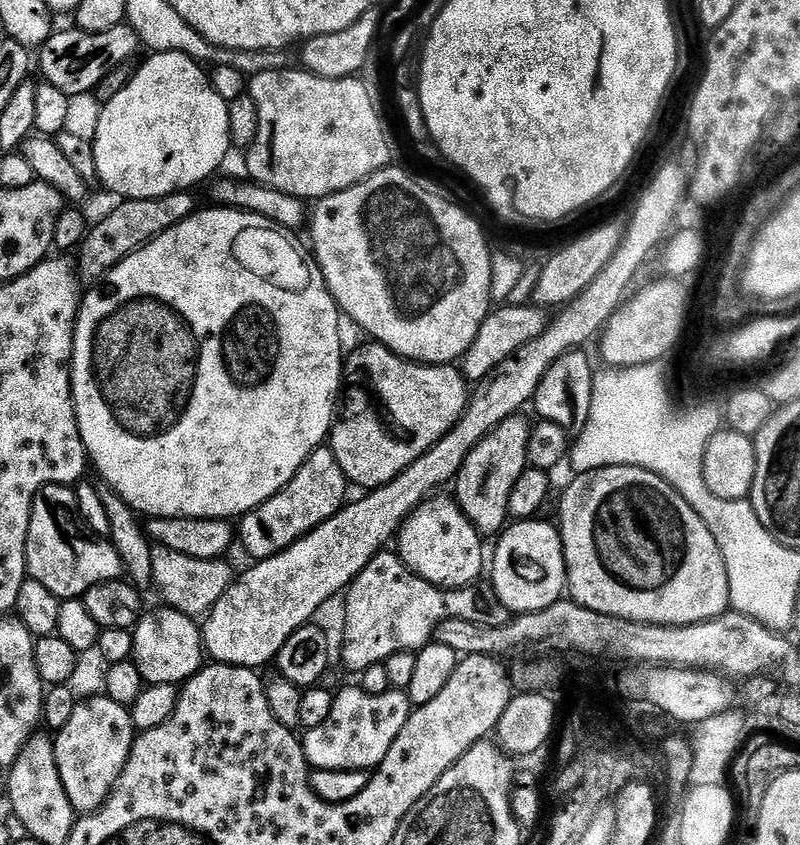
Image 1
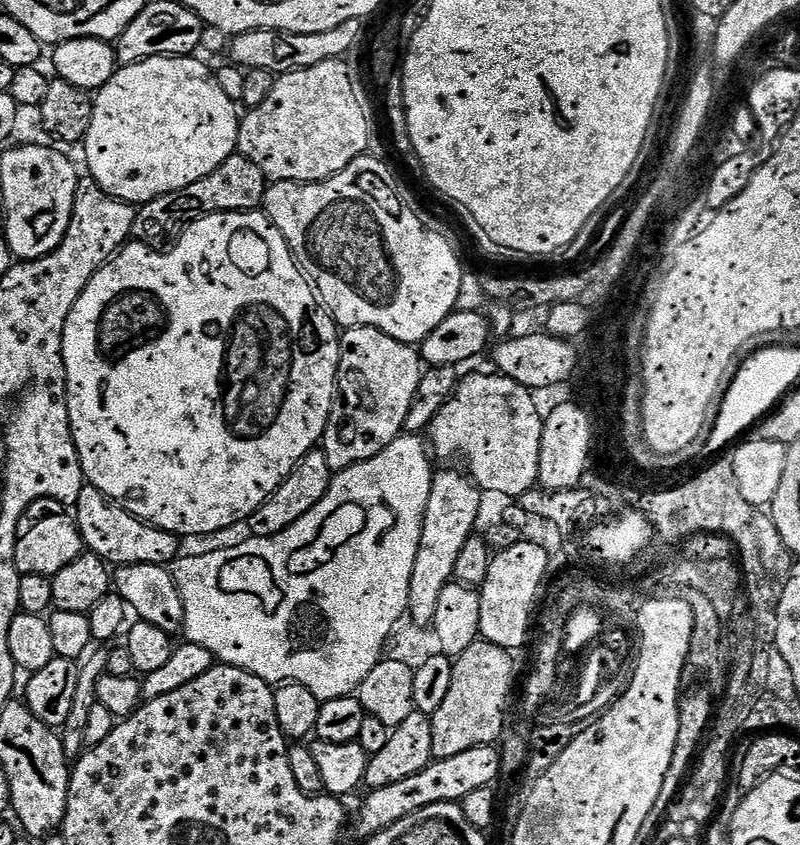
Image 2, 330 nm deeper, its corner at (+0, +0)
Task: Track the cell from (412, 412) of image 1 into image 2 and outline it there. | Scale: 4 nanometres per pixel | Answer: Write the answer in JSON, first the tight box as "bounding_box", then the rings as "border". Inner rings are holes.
{"bounding_box":[322,328,422,473],"border":[[[345,328],[340,332],[340,365],[336,375],[336,398],[332,402],[332,413],[324,431],[322,447],[326,462],[330,462],[333,473],[354,466],[366,458],[374,458],[390,442],[404,432],[406,414],[410,414],[410,402],[418,391],[422,375],[422,357],[413,345],[403,344],[390,334],[377,328]]]}

